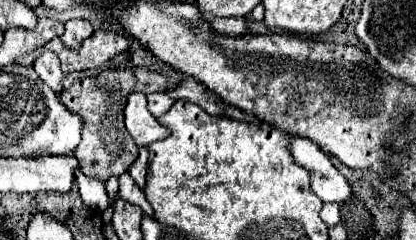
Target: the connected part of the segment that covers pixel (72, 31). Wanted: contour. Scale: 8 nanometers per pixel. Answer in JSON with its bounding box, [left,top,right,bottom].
[60,19,94,51]

